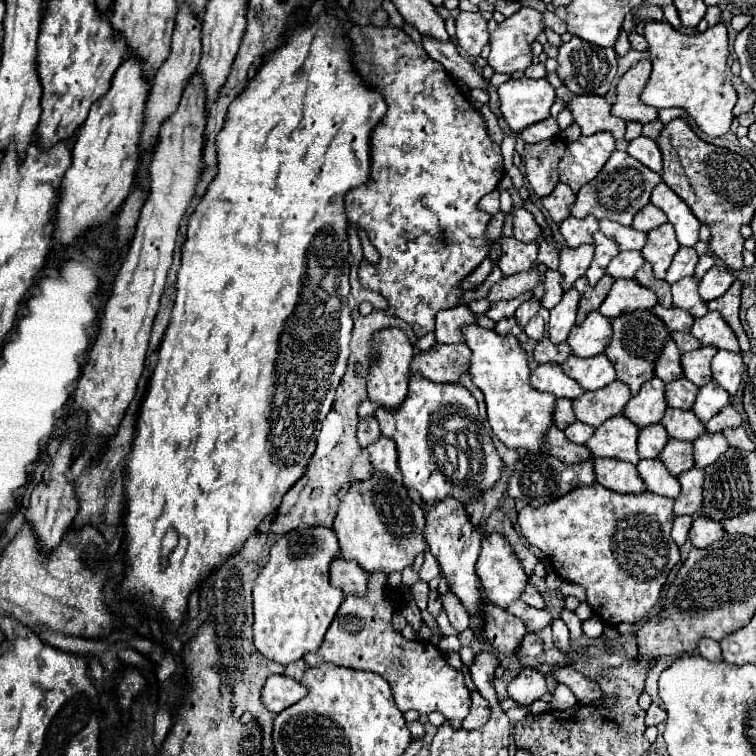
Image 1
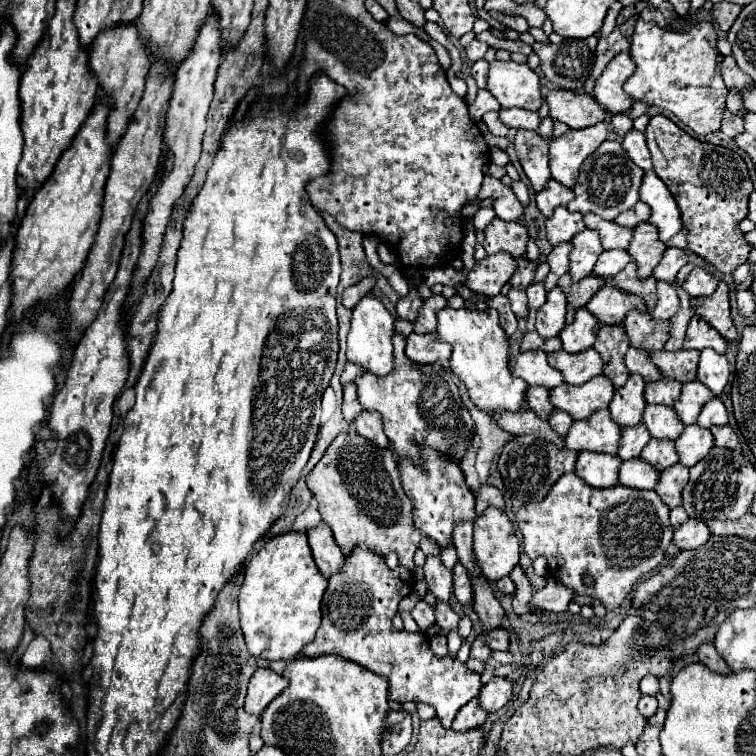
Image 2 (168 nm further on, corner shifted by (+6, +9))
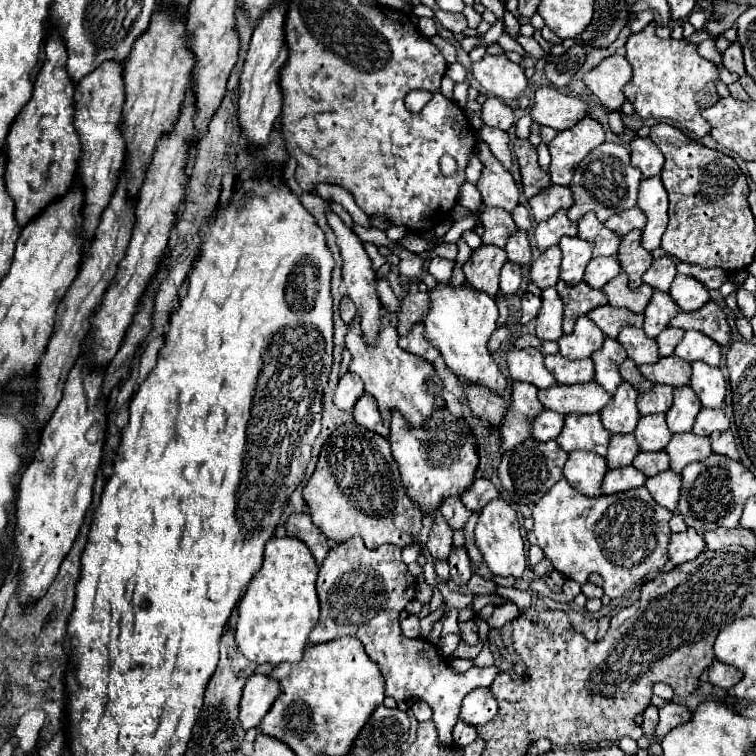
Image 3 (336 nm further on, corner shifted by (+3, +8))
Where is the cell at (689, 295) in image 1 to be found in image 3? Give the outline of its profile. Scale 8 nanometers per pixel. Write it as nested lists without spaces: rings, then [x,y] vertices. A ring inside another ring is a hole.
[[[653,291],[651,301],[643,315],[645,315],[643,331],[647,337],[655,339],[667,327],[667,323],[677,315],[677,307],[675,303],[671,303],[671,295],[663,291]]]

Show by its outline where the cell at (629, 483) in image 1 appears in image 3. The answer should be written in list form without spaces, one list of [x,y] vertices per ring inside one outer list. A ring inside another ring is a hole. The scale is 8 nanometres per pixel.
[[[585,451],[569,453],[567,463],[563,467],[563,477],[583,495],[593,497],[601,495],[601,481],[607,473],[607,463],[599,455],[591,455]]]

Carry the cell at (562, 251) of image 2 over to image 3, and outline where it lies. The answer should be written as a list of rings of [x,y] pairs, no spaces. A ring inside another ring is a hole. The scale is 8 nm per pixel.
[[[557,245],[545,249],[537,259],[533,259],[529,269],[531,283],[535,283],[539,289],[555,285],[559,281],[559,259],[561,253]]]

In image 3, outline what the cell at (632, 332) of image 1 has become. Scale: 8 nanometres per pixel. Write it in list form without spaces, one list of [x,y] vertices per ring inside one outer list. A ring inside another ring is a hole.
[[[605,339],[603,347],[599,351],[595,351],[595,355],[591,355],[591,359],[595,365],[595,381],[607,393],[613,395],[617,391],[617,387],[621,385],[619,365],[627,359],[627,353],[623,351],[623,347],[619,347],[619,341]]]

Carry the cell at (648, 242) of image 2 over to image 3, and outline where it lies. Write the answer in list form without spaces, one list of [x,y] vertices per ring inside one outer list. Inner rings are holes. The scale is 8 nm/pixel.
[[[631,231],[631,233],[623,235],[619,251],[617,251],[621,271],[625,271],[629,275],[629,287],[631,289],[641,285],[641,275],[653,263],[651,253],[645,251],[643,247],[639,247],[639,233],[641,231]]]

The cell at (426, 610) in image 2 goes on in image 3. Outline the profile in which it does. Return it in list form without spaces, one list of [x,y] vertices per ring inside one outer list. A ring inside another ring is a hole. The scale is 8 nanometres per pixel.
[[[409,615],[407,619],[401,621],[401,631],[403,631],[403,637],[407,639],[413,639],[419,635],[419,617],[417,615]]]

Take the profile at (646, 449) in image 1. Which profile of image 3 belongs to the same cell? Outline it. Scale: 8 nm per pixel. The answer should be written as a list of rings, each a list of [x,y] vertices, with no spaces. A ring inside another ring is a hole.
[[[611,435],[609,451],[607,451],[607,469],[619,469],[631,465],[633,457],[639,453],[639,447],[635,447],[633,435]]]

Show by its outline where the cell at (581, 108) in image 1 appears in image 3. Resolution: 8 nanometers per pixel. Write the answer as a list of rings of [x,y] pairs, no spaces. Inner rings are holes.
[[[539,87],[535,91],[533,101],[535,101],[531,107],[533,121],[539,125],[553,127],[557,131],[573,127],[579,119],[583,119],[589,113],[587,105],[581,99],[563,95],[555,87]]]

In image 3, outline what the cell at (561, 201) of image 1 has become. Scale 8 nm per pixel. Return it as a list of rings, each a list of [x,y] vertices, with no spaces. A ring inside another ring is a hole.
[[[549,185],[547,189],[543,189],[539,195],[535,195],[529,201],[533,219],[537,223],[549,219],[553,213],[557,213],[559,209],[569,209],[573,205],[573,195],[569,187],[559,187],[559,185]]]

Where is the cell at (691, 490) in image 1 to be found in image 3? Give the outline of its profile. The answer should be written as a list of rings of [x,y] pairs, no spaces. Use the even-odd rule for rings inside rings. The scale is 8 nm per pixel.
[[[663,471],[655,477],[649,477],[645,481],[645,487],[649,489],[651,497],[665,509],[675,511],[677,501],[679,501],[679,473],[675,471]]]

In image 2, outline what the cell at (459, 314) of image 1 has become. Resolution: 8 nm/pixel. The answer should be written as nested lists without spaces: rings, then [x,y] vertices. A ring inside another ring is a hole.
[[[442,294],[428,298],[428,300],[424,302],[424,306],[420,308],[418,322],[414,324],[414,332],[418,332],[418,334],[436,332],[436,324],[438,324],[436,314],[438,314],[438,310],[442,310],[442,308],[446,308],[446,306],[448,306],[448,300],[446,300]]]

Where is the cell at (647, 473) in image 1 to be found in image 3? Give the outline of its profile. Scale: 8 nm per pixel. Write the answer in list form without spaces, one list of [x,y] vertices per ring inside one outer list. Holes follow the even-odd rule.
[[[631,465],[621,467],[619,471],[607,471],[603,481],[601,481],[601,495],[611,495],[611,493],[621,493],[635,489],[645,483],[645,475],[641,471],[635,471]]]

